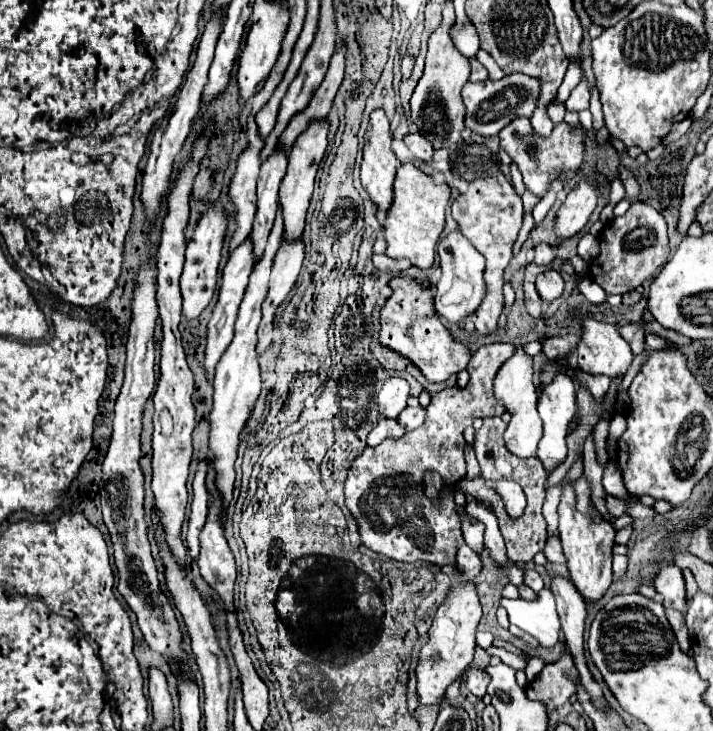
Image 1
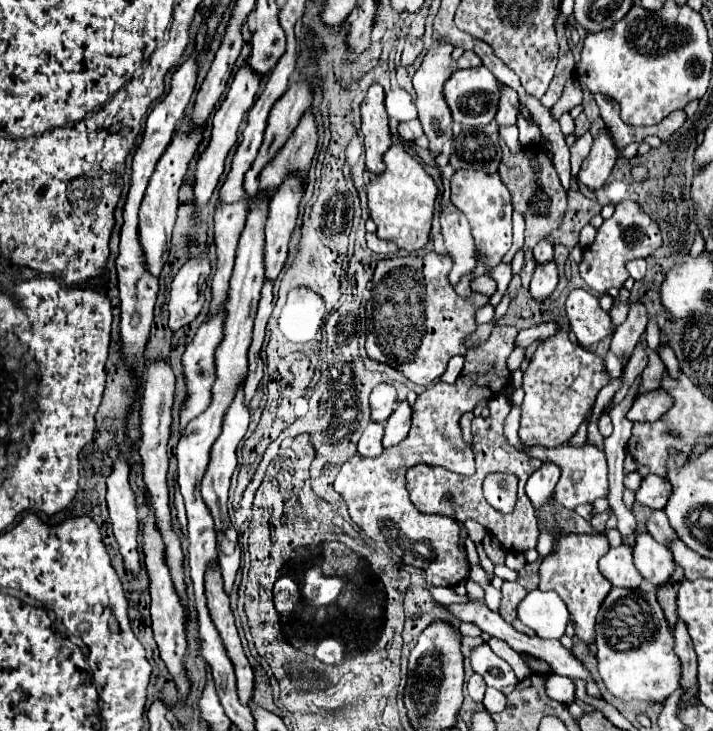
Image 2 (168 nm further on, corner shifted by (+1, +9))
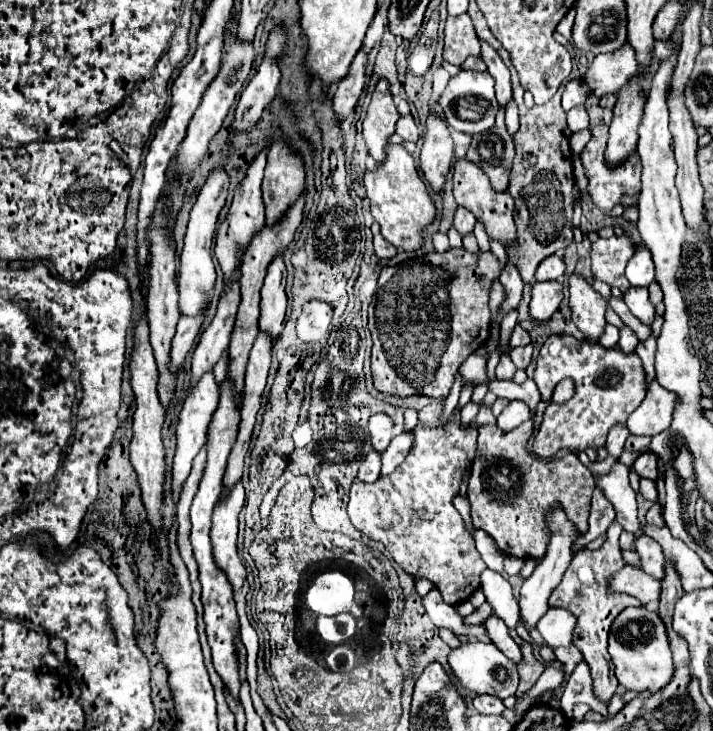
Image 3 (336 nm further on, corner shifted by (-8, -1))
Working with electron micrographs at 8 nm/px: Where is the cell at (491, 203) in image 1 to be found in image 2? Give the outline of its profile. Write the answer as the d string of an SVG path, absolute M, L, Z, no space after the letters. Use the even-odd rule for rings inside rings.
M475 168L455 170L451 176L451 202L467 216L475 246L481 252L485 266L495 266L511 248L511 196L499 174L485 174Z

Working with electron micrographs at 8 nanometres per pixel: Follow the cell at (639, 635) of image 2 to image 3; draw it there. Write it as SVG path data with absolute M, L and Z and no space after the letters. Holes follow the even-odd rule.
M646 606L626 608L616 616L616 622L610 628L608 652L616 666L618 682L636 694L642 692L658 692L662 690L674 676L672 650L668 642L668 634L658 612L650 612Z

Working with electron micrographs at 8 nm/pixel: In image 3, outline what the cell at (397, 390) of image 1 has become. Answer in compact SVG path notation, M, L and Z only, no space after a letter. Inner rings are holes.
M384 412L380 414L374 414L368 422L368 430L370 430L370 438L372 438L372 444L374 444L374 450L378 452L384 452L386 446L390 444L392 440L392 418Z

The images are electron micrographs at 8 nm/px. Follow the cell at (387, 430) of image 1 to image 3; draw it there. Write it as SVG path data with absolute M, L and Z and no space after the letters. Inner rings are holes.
M370 450L360 466L360 472L358 472L358 480L362 482L374 482L378 476L380 476L380 468L382 468L382 462L380 462L380 454L376 450Z

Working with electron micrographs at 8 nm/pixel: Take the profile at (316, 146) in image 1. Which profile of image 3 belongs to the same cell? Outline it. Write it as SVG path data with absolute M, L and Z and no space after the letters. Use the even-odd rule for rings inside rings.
M278 254L274 262L268 266L268 274L262 286L262 302L260 302L260 330L270 332L274 338L284 328L284 314L286 314L286 266L284 256Z

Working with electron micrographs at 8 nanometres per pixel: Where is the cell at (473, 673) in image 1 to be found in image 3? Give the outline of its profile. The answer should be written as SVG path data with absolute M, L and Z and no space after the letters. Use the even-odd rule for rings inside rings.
M478 694L474 698L474 708L480 714L502 714L504 704L498 696L490 696L490 694Z

